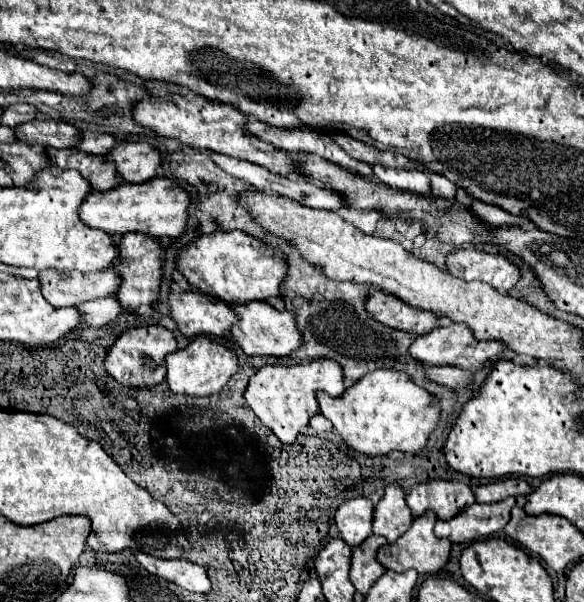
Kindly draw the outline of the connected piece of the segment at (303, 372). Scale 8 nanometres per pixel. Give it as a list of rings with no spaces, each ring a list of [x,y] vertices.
[[[319,359],[313,363],[295,363],[295,365],[265,365],[261,367],[247,385],[245,399],[251,411],[267,425],[283,443],[295,443],[303,427],[309,425],[309,419],[319,413],[317,391],[323,389],[329,395],[343,395],[343,369],[337,361]]]

